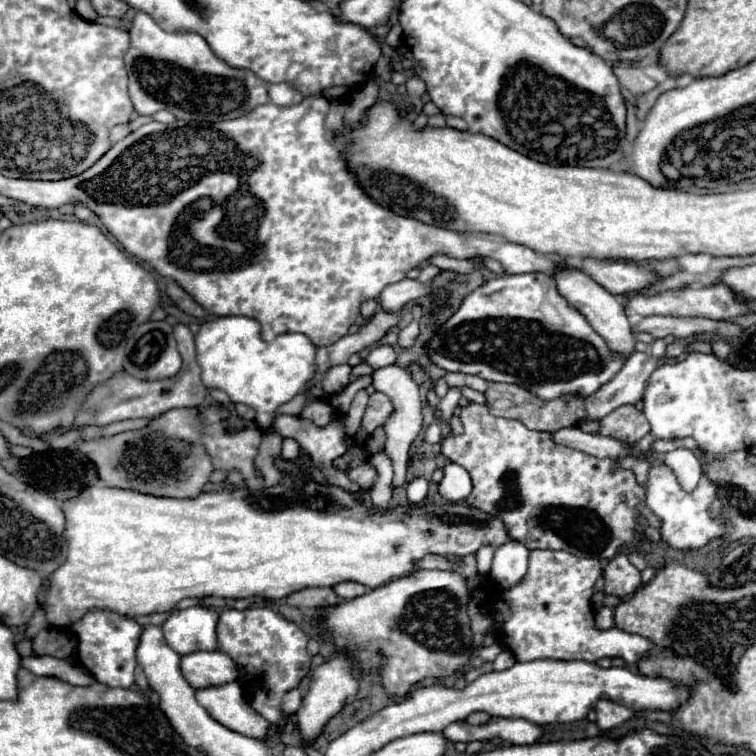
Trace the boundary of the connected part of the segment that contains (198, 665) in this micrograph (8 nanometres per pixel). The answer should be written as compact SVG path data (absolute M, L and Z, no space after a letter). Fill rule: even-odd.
M200 652L180 658L184 678L192 688L222 686L238 680L238 666L224 652Z

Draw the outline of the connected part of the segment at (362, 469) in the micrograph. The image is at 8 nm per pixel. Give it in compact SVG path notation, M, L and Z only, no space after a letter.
M364 462L362 466L358 466L358 468L354 468L354 470L348 470L348 476L350 476L356 484L360 484L362 488L370 488L370 486L374 484L374 480L376 480L376 470L370 468L370 466Z

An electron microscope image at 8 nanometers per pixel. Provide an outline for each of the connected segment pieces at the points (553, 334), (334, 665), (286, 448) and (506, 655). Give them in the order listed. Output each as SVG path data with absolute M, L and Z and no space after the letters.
M542 272L516 276L506 274L480 286L476 292L464 298L460 310L440 328L440 334L430 340L428 352L432 356L432 362L446 372L474 374L488 382L518 384L542 400L556 400L566 394L590 396L604 382L608 382L624 362L608 350L604 338L598 336L588 320L558 292L556 280Z
M338 654L336 658L318 666L312 674L308 692L302 698L302 704L296 712L296 728L300 734L300 742L310 744L312 740L316 740L322 734L324 726L346 706L346 702L354 700L356 692L358 692L358 680L352 676L352 660L348 656Z
M286 438L286 440L284 440L282 458L284 458L284 460L290 460L290 462L300 462L300 456L298 456L298 442L296 442L296 440L292 440L292 438Z
M504 650L504 652L500 652L500 654L496 656L496 660L494 660L494 670L496 670L496 672L502 672L502 670L508 670L508 666L514 666L514 664L516 664L514 654L512 654L510 650Z

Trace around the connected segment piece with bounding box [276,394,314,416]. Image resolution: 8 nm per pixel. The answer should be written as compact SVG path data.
M296 394L296 398L292 398L290 402L282 404L282 406L276 410L276 414L294 414L294 416L298 416L300 410L304 408L306 398L314 398L314 396L308 396L308 394Z

